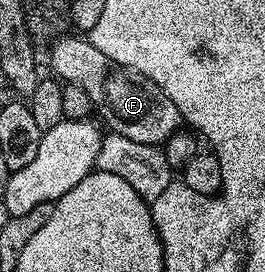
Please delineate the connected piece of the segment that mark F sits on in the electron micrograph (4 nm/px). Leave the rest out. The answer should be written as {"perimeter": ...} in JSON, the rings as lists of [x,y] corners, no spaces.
{"perimeter":[[[80,35],[60,37],[58,40],[51,42],[50,49],[52,49],[52,69],[57,73],[53,74],[61,82],[82,87],[82,91],[86,91],[86,95],[90,95],[93,110],[104,116],[105,122],[103,121],[103,124],[105,126],[108,124],[107,128],[111,132],[125,136],[137,143],[159,147],[163,146],[165,141],[176,136],[182,125],[180,112],[178,107],[174,107],[174,99],[170,99],[170,95],[166,95],[162,91],[162,87],[158,87],[158,83],[146,79],[146,75],[142,75],[130,67],[114,63],[106,55],[102,55],[102,51],[98,51],[98,47],[94,47],[94,43],[90,39],[85,39]]]}

